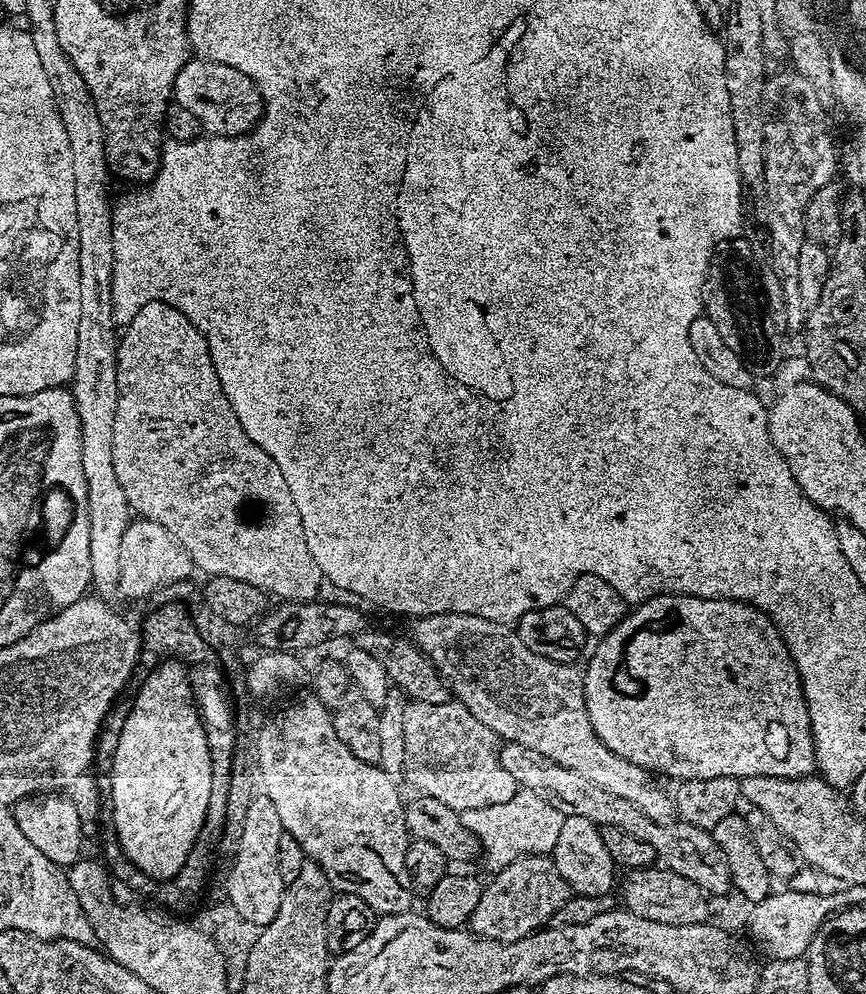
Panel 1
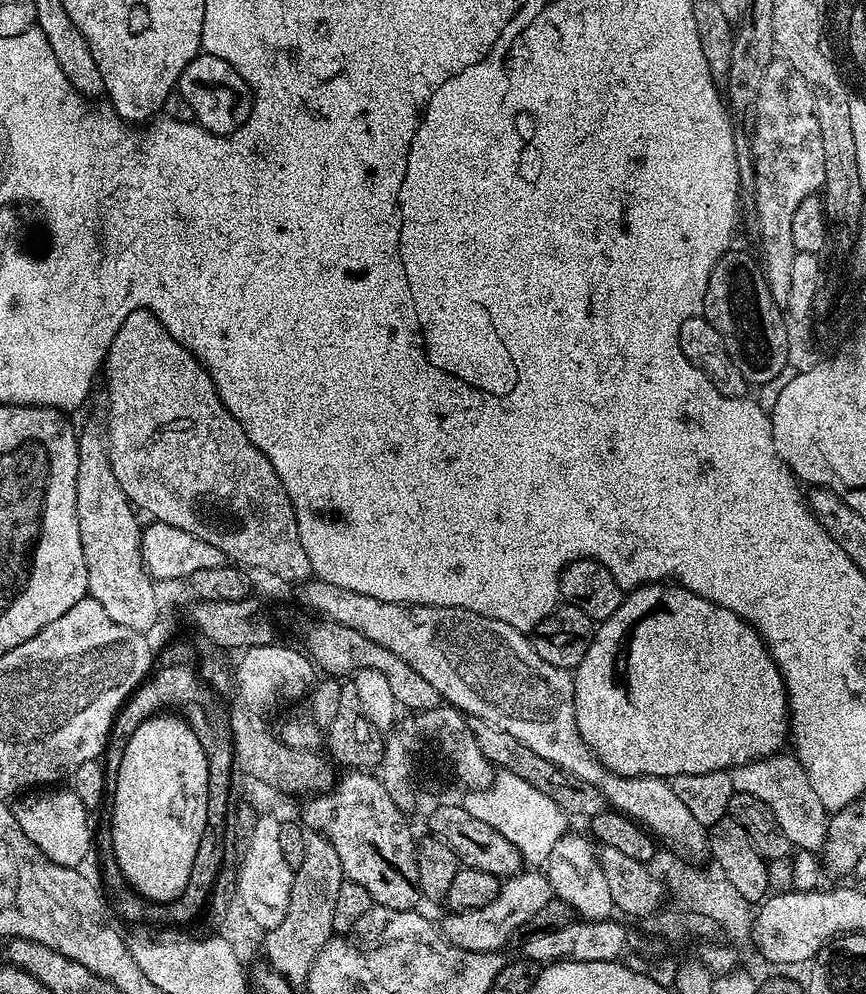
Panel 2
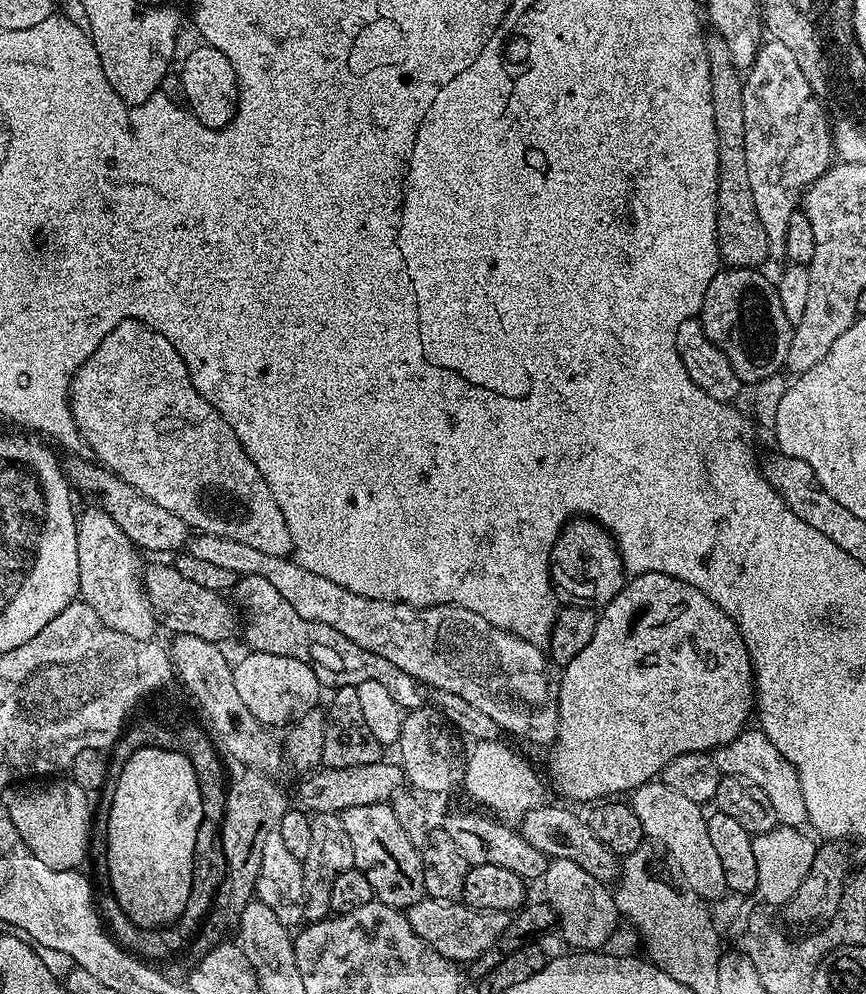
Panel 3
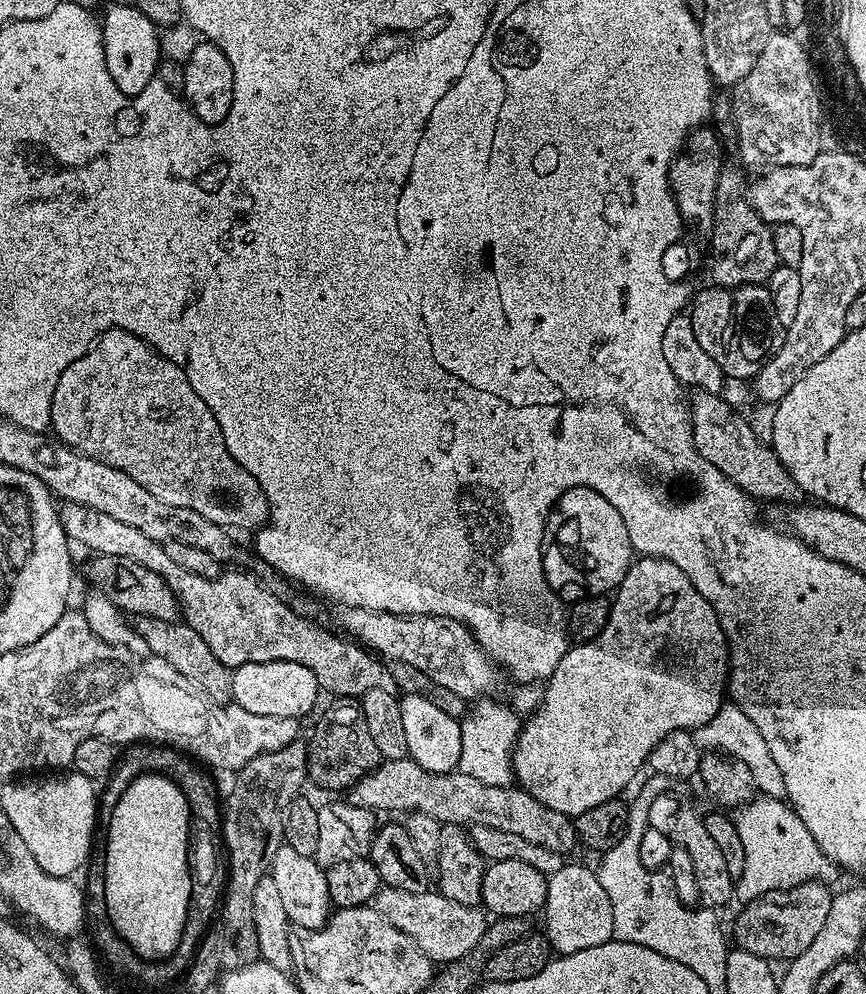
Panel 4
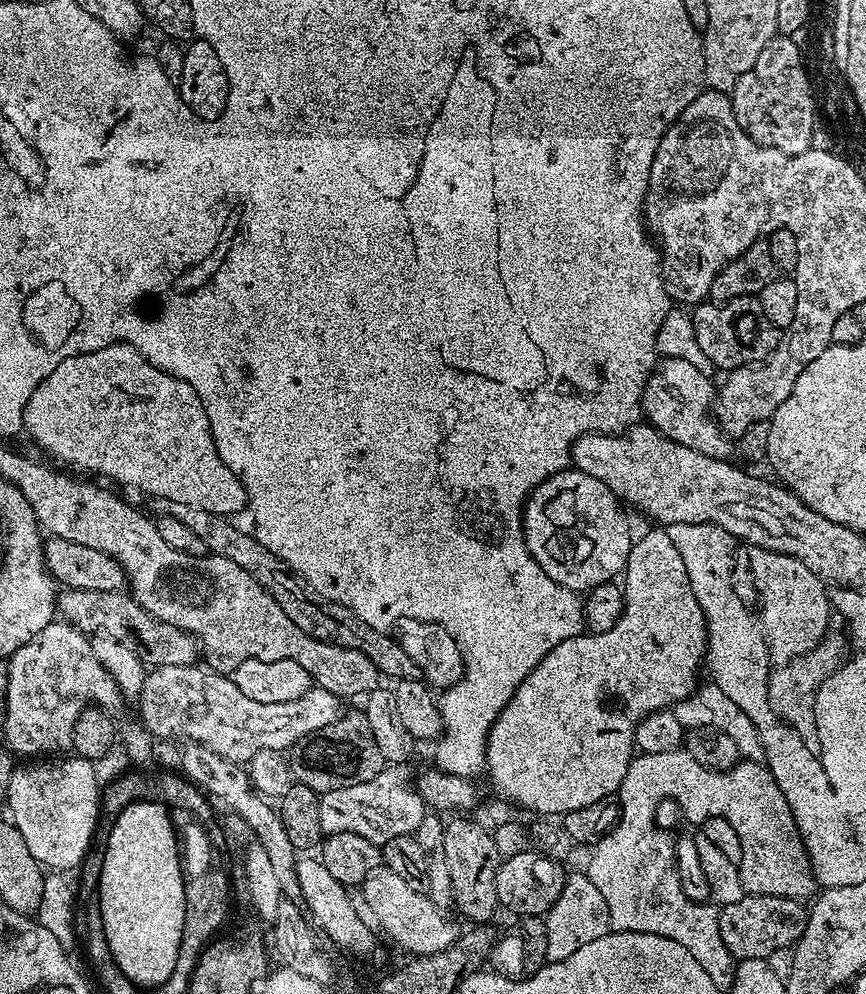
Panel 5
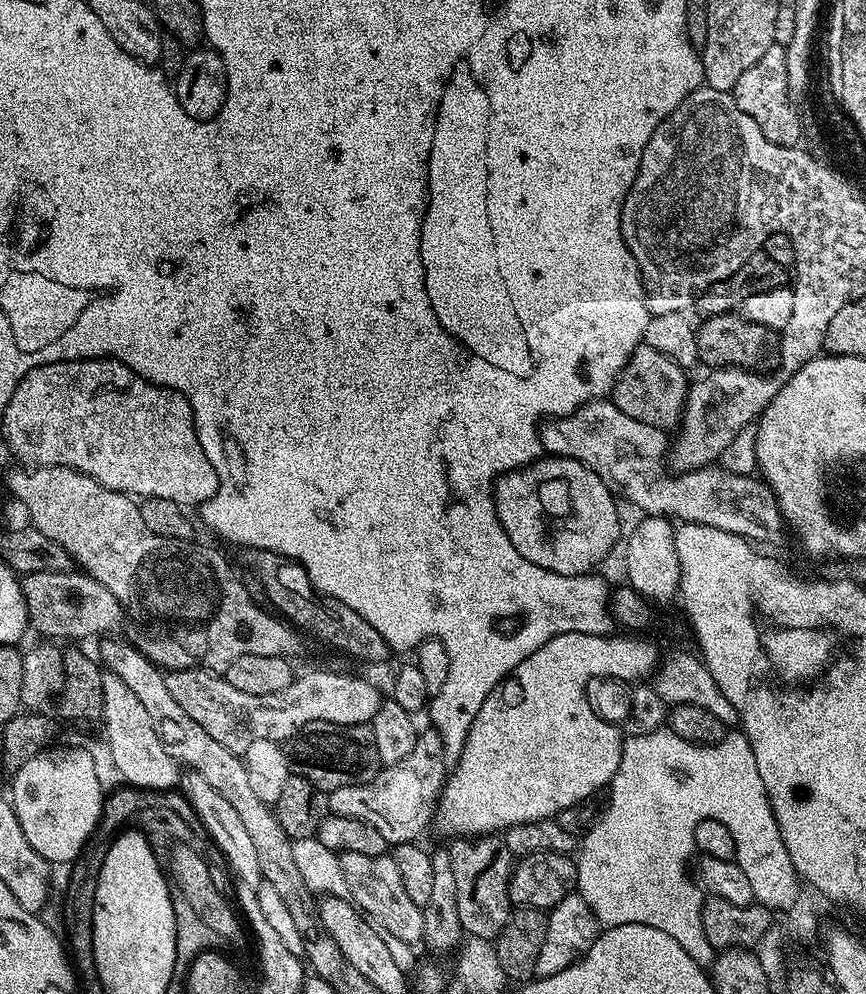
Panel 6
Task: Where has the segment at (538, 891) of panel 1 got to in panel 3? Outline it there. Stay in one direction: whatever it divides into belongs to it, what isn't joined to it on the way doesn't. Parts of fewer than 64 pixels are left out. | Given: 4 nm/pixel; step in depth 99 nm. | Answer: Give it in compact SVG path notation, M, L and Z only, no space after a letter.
M419 900L406 909L406 915L414 934L422 938L431 948L447 960L471 962L496 944L496 939L506 930L510 919L506 912L489 912L478 908L469 908L463 902L451 900Z

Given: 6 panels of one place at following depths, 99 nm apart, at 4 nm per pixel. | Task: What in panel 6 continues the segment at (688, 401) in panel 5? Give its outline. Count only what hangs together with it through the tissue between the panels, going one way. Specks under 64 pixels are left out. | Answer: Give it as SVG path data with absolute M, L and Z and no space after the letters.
M641 342L636 345L634 354L628 359L624 373L616 379L616 386L612 390L610 399L618 406L618 410L622 410L622 414L630 414L630 418L638 422L646 422L646 426L676 430L680 427L680 419L684 417L684 403L688 398L690 387L690 380L684 376L687 376L685 369L681 368L678 362L666 358L666 354L654 350L654 346Z

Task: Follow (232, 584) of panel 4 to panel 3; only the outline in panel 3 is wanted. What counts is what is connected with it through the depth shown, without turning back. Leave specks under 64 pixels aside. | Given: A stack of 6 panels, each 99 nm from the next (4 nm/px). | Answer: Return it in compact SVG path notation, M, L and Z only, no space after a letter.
M239 577L234 594L235 607L242 617L242 634L244 630L244 640L251 651L278 654L282 658L298 658L298 662L306 662L321 685L328 690L346 686L356 688L362 682L382 682L398 706L406 710L425 707L425 689L419 681L406 674L406 670L398 670L398 666L382 658L382 654L370 654L370 650L362 650L358 642L350 642L350 638L338 634L338 630L330 630L330 626L322 622L310 622L310 618L302 618L302 614L297 614L290 602L286 602L286 598L282 598L282 594L278 594L278 590L266 582L266 578Z

